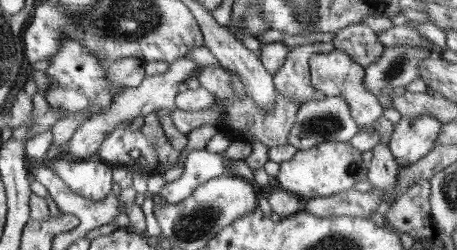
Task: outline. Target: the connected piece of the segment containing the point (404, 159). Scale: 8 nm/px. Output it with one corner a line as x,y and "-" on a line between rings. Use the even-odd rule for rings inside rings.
435,116
402,117
390,137
391,154
398,167
409,167
427,156
441,133
441,122

